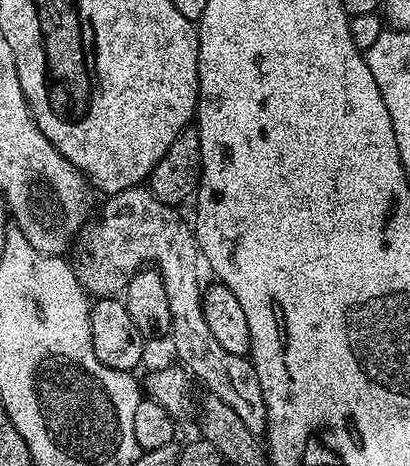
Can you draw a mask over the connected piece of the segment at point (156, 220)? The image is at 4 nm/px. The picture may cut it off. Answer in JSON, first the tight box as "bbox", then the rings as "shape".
{"bbox":[78,185,266,437],"shape":[[[139,185],[129,187],[116,195],[111,195],[105,200],[106,208],[98,219],[94,228],[91,226],[90,247],[91,251],[86,255],[86,267],[78,271],[78,279],[87,292],[94,297],[114,297],[125,292],[128,281],[137,271],[143,270],[147,265],[153,265],[162,274],[164,289],[168,293],[168,301],[172,309],[172,340],[174,339],[174,351],[178,354],[177,362],[195,380],[198,379],[206,386],[209,394],[220,397],[224,405],[228,405],[244,421],[248,433],[259,437],[266,433],[266,406],[264,405],[264,393],[260,389],[260,381],[256,377],[256,369],[249,358],[244,355],[233,355],[228,349],[220,346],[220,341],[212,337],[212,329],[208,329],[208,321],[204,321],[202,312],[203,288],[198,287],[198,263],[200,267],[200,252],[198,244],[191,232],[182,224],[182,219],[177,215],[175,208],[162,203],[154,196],[149,186]]]}

